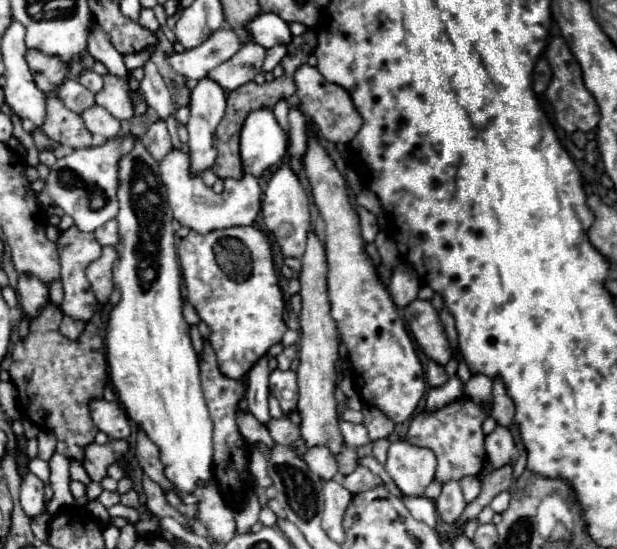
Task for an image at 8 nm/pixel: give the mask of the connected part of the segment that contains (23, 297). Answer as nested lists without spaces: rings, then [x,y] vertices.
[[[20,276],[18,278],[18,302],[28,320],[34,320],[42,308],[48,304],[48,290],[40,280],[34,280],[32,276]]]

